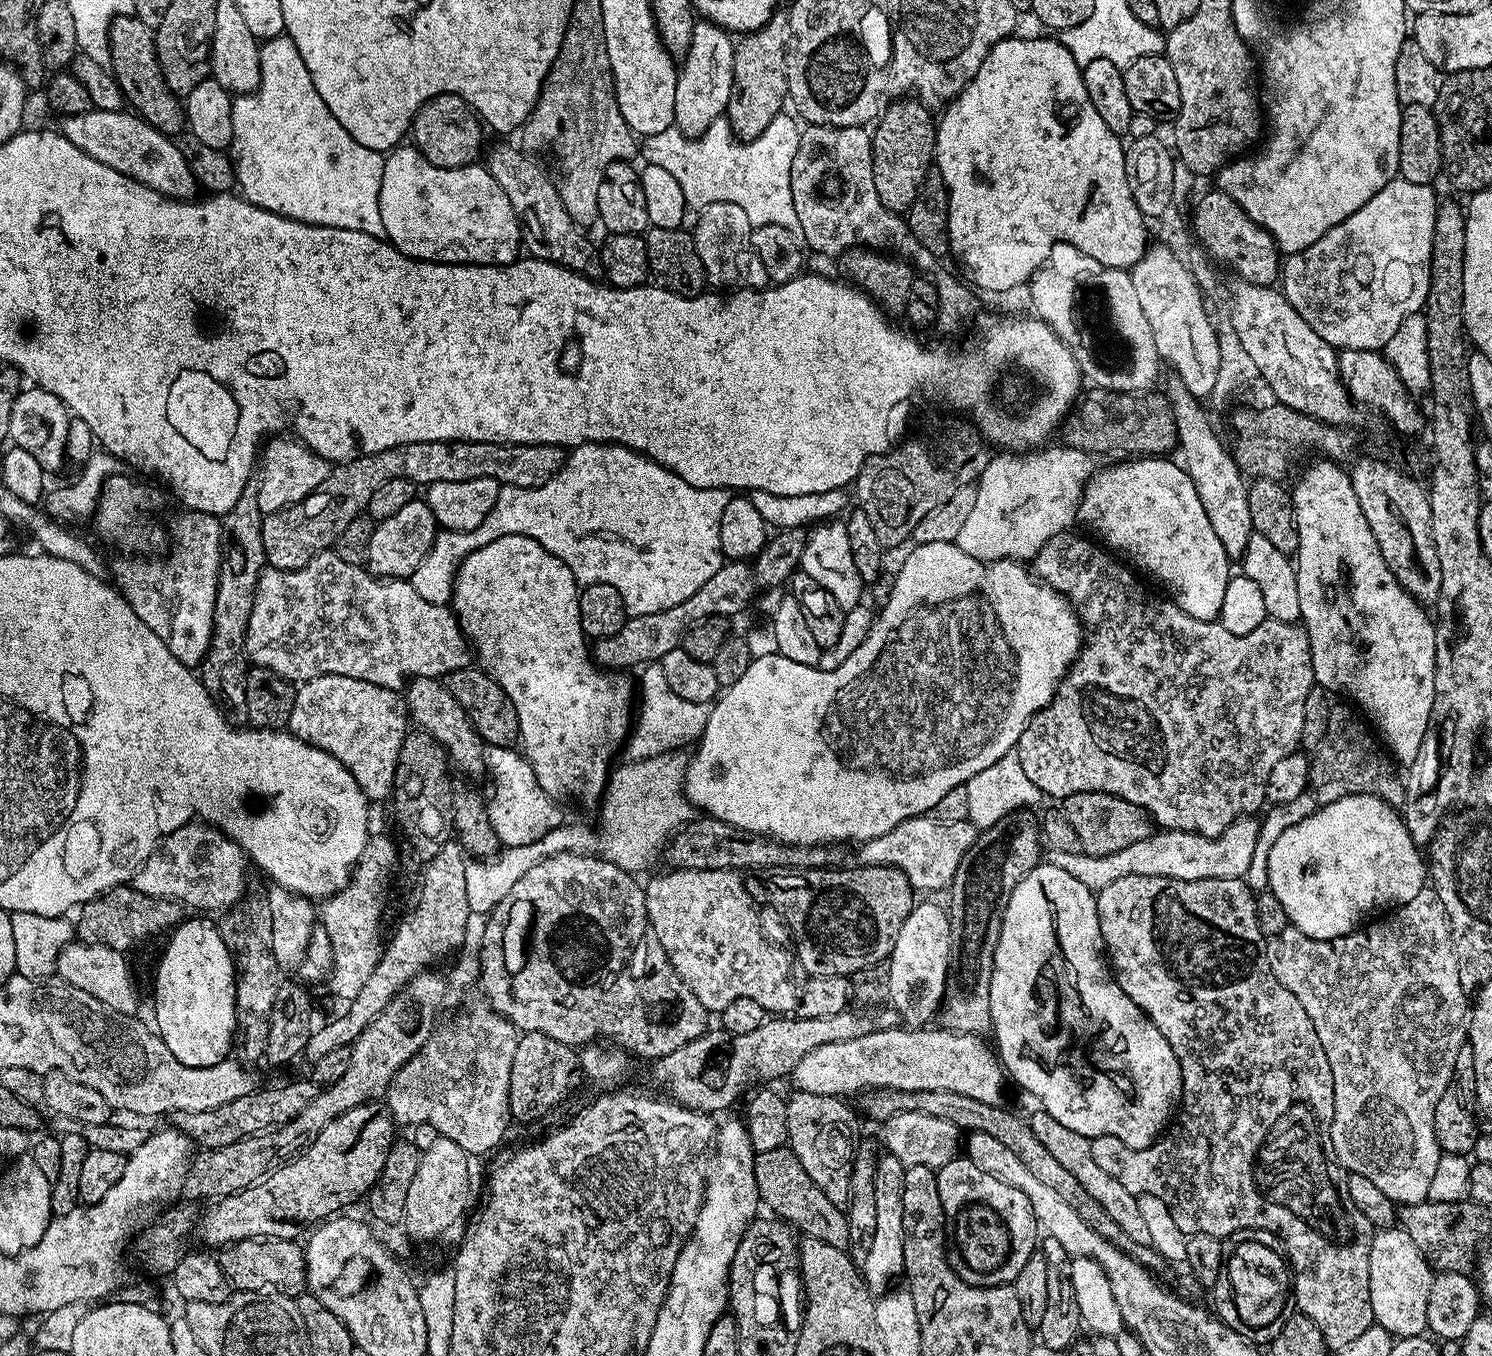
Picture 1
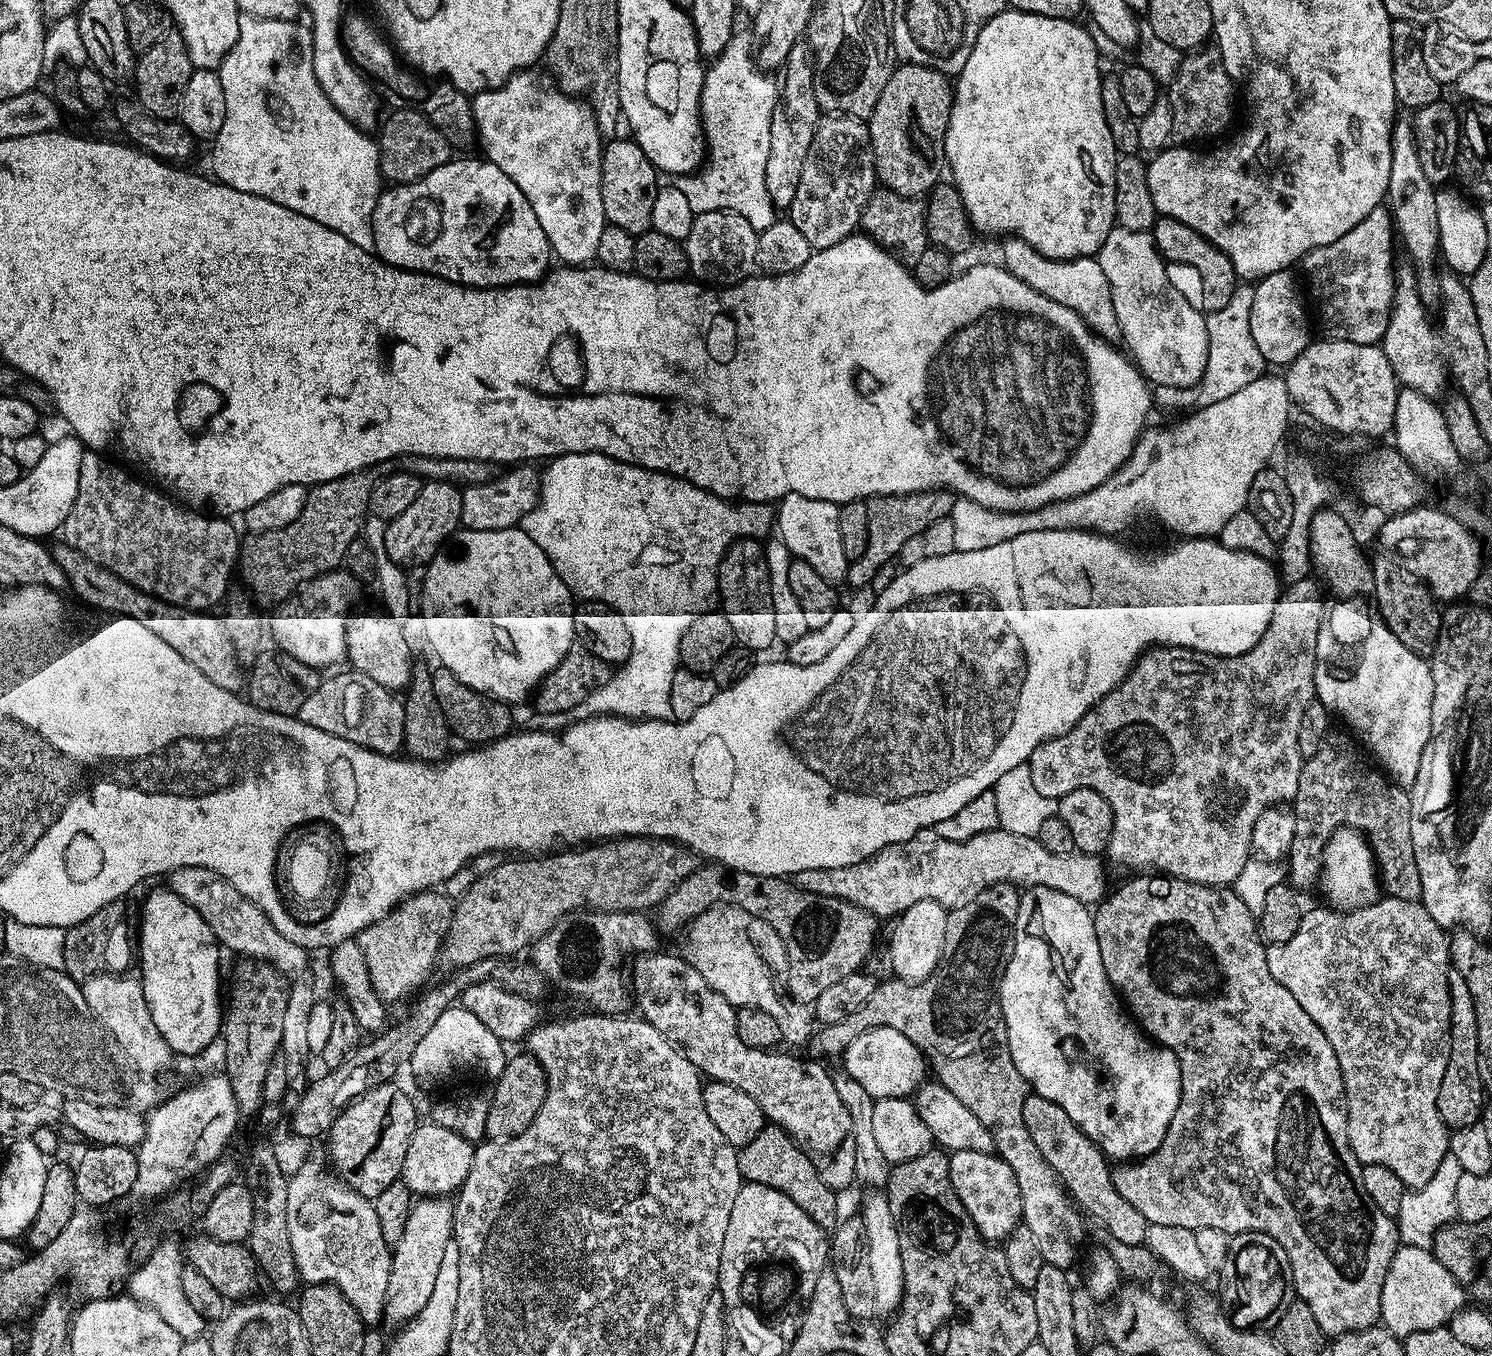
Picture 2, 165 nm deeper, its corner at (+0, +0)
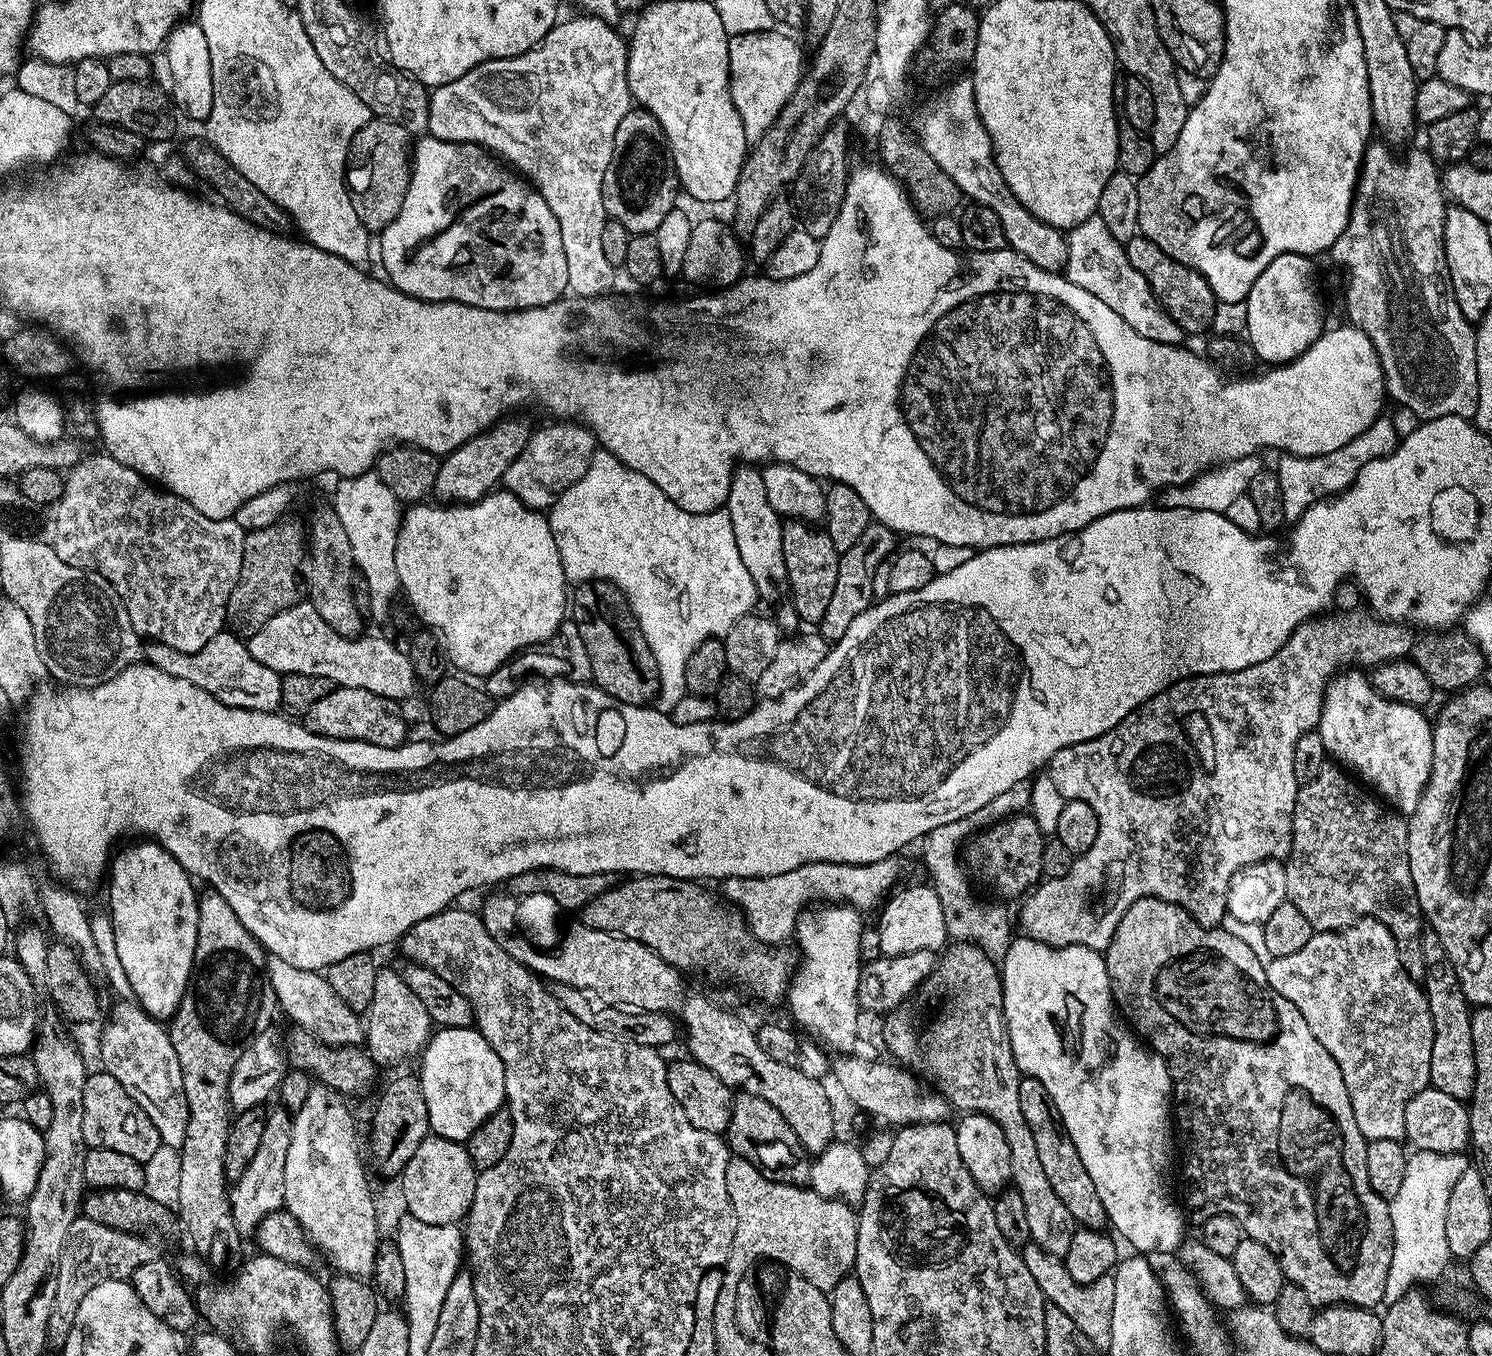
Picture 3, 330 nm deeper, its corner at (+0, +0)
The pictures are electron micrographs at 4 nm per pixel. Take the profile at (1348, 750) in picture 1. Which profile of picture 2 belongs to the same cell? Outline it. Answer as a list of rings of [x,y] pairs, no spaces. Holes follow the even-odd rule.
[[[1329,734],[1322,742],[1318,754],[1314,754],[1314,758],[1304,760],[1300,765],[1298,794],[1294,801],[1296,814],[1294,842],[1286,857],[1287,879],[1297,890],[1315,889],[1320,878],[1324,847],[1328,844],[1329,838],[1339,828],[1355,828],[1372,847],[1372,855],[1376,858],[1378,880],[1383,891],[1394,898],[1419,901],[1422,878],[1418,878],[1418,862],[1414,862],[1414,842],[1410,838],[1409,789],[1393,784],[1383,771],[1377,770],[1375,767],[1372,769],[1364,761],[1365,753],[1358,747],[1357,741],[1351,735],[1348,736]]]

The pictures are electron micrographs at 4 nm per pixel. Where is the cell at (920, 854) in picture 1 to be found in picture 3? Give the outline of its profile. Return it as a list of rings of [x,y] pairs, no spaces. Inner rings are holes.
[[[895,855],[869,864],[810,862],[806,866],[798,866],[798,870],[786,870],[786,874],[754,878],[732,876],[723,881],[723,899],[742,913],[753,941],[780,946],[793,939],[796,919],[809,906],[823,902],[846,904],[857,910],[865,910],[864,908],[874,907],[876,903],[879,905],[886,894],[891,893],[901,883],[899,880],[904,872],[904,864],[900,859],[899,855]]]

